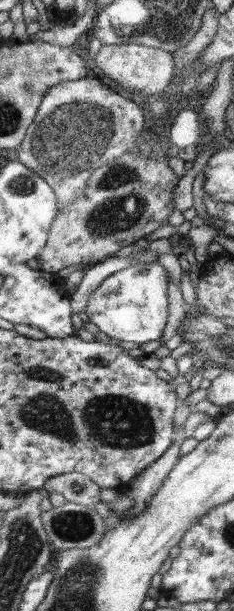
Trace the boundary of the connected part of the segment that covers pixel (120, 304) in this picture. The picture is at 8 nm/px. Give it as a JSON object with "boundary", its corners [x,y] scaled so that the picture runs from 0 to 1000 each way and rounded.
{"boundary":[[[679,426],[628,432],[577,432],[466,450],[389,481],[363,512],[466,552],[560,561],[671,558],[697,548],[722,519],[722,486],[714,486],[722,453]]]}

